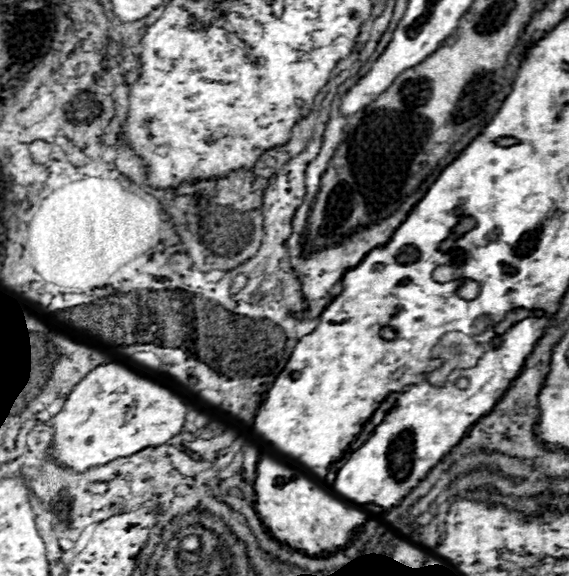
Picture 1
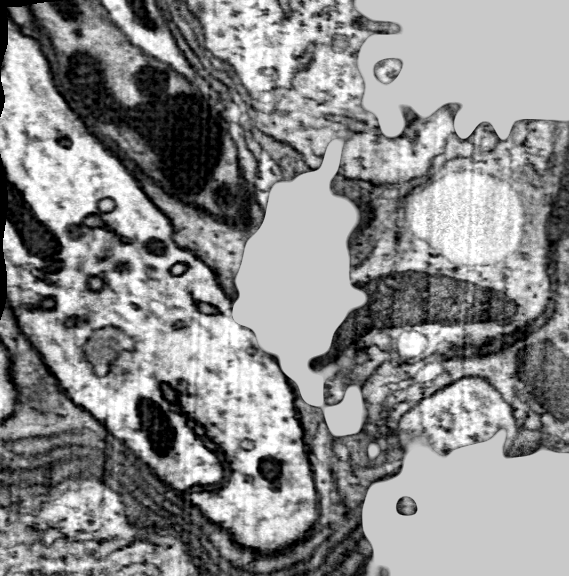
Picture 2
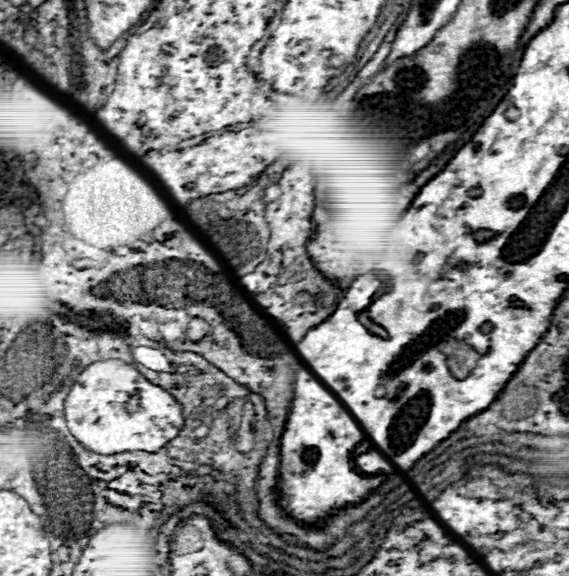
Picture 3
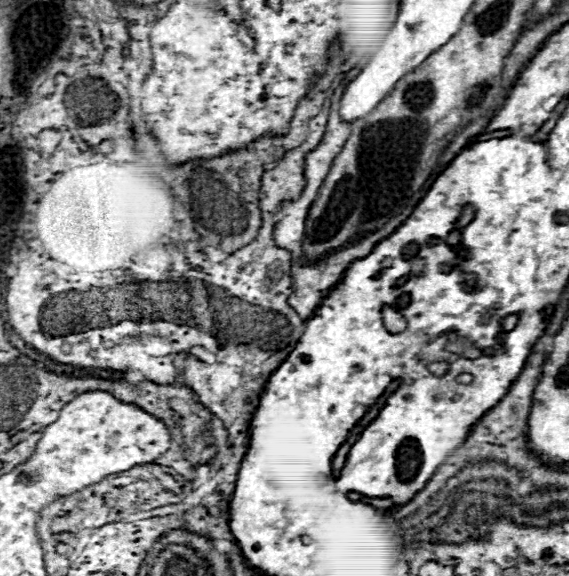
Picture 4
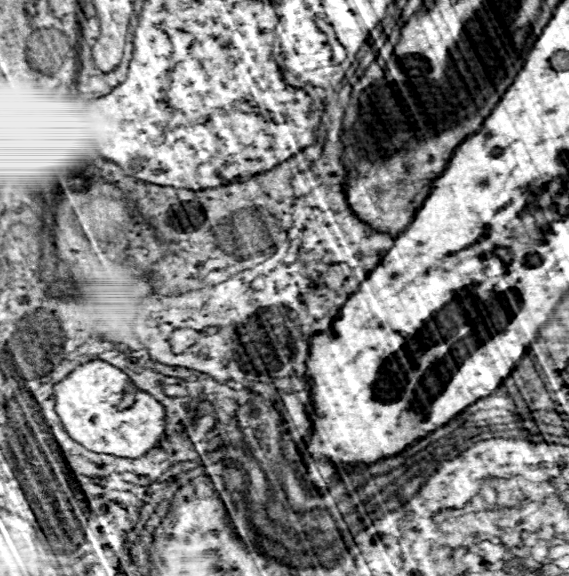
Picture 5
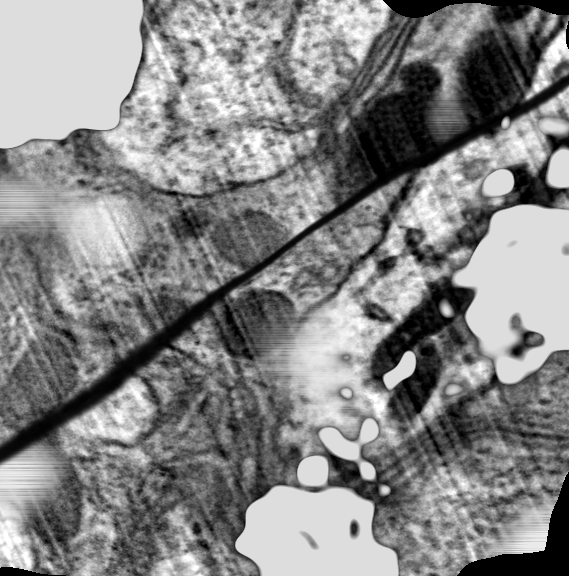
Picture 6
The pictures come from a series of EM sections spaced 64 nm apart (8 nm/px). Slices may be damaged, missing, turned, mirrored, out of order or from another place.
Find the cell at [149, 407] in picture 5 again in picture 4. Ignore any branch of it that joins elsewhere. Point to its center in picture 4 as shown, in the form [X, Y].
[0, 573]

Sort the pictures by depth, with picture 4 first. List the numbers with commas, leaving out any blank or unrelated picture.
4, 1, 2, 3, 6, 5

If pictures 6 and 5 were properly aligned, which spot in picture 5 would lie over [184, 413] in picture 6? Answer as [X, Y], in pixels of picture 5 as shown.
[194, 429]

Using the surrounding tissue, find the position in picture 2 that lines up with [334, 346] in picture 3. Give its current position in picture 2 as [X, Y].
[226, 337]

